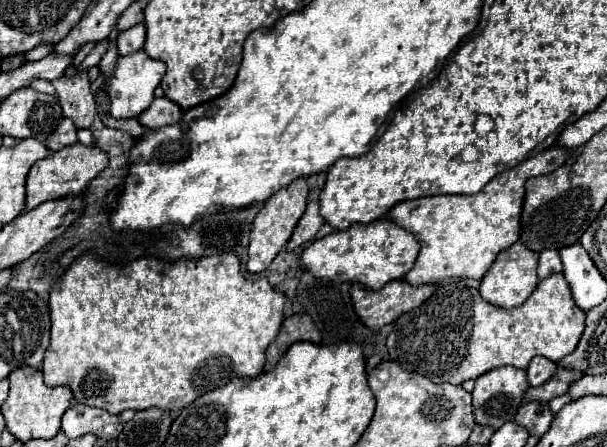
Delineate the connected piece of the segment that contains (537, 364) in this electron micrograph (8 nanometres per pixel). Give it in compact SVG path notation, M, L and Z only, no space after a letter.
M544 356L532 358L532 362L530 362L528 370L526 370L526 376L528 376L530 386L540 386L540 384L544 384L544 382L554 374L554 370L556 370L556 364L550 362L548 358L544 358Z

